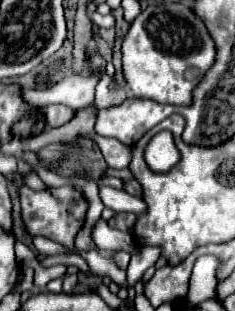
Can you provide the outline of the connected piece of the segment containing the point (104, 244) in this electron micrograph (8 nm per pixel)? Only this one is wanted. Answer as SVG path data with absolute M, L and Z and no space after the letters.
M98 220L92 232L92 238L98 248L120 248L124 252L132 252L136 248L136 242L132 240L130 232L114 230L104 220Z

